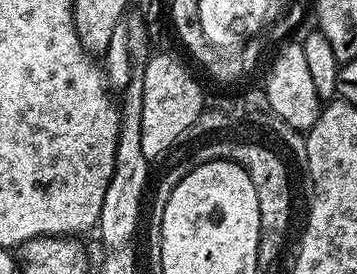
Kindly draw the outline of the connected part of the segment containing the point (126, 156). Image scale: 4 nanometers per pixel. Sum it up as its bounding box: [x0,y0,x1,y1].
[98,76,150,248]

